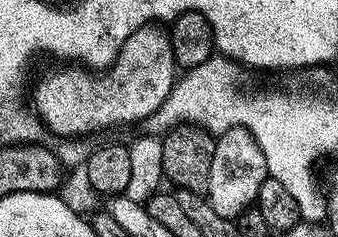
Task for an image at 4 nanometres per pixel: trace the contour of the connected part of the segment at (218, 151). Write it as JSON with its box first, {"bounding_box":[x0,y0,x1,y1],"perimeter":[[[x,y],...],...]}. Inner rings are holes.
{"bounding_box":[207,129,269,219],"perimeter":[[[228,129],[215,140],[215,159],[211,159],[211,175],[207,196],[211,207],[219,215],[235,219],[244,209],[250,208],[269,176],[269,158],[263,155],[257,140],[246,129]]]}

